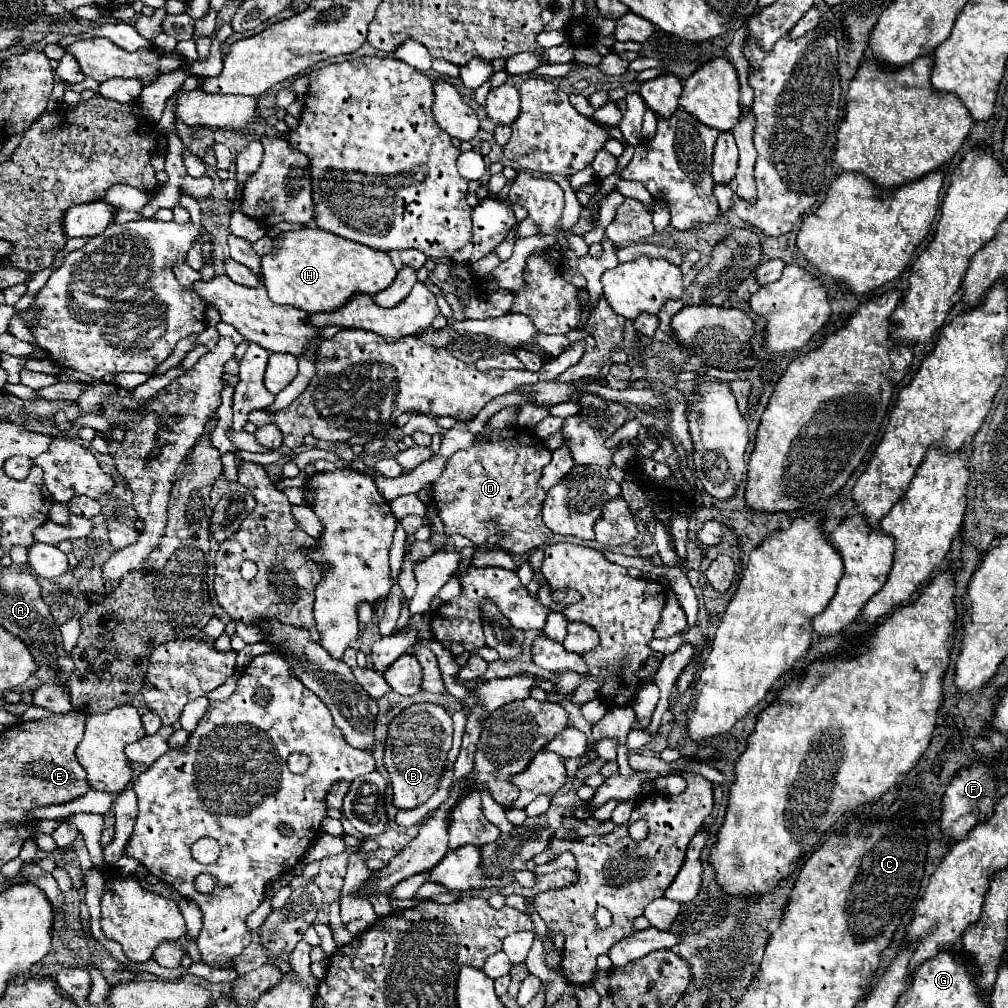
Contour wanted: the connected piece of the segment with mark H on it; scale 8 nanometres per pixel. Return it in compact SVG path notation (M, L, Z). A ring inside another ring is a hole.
M303 227L299 231L283 231L273 239L273 249L261 259L261 279L271 297L279 305L293 305L307 313L335 311L355 293L375 295L389 287L397 275L391 257L385 251L331 235L321 227Z

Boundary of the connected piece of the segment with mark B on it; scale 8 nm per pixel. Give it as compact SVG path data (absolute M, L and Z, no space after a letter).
M415 703L403 709L391 723L385 741L385 767L393 783L393 805L397 809L415 809L425 803L445 771L447 753L453 739L453 719L445 707L435 703Z

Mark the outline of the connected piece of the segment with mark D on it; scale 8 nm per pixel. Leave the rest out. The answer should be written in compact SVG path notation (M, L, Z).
M487 423L477 443L471 449L453 453L439 481L431 485L435 509L449 535L459 533L477 547L497 535L501 539L499 549L515 555L545 545L553 533L541 521L541 503L547 493L539 487L539 479L549 461L551 451L531 431L521 427L493 429Z

